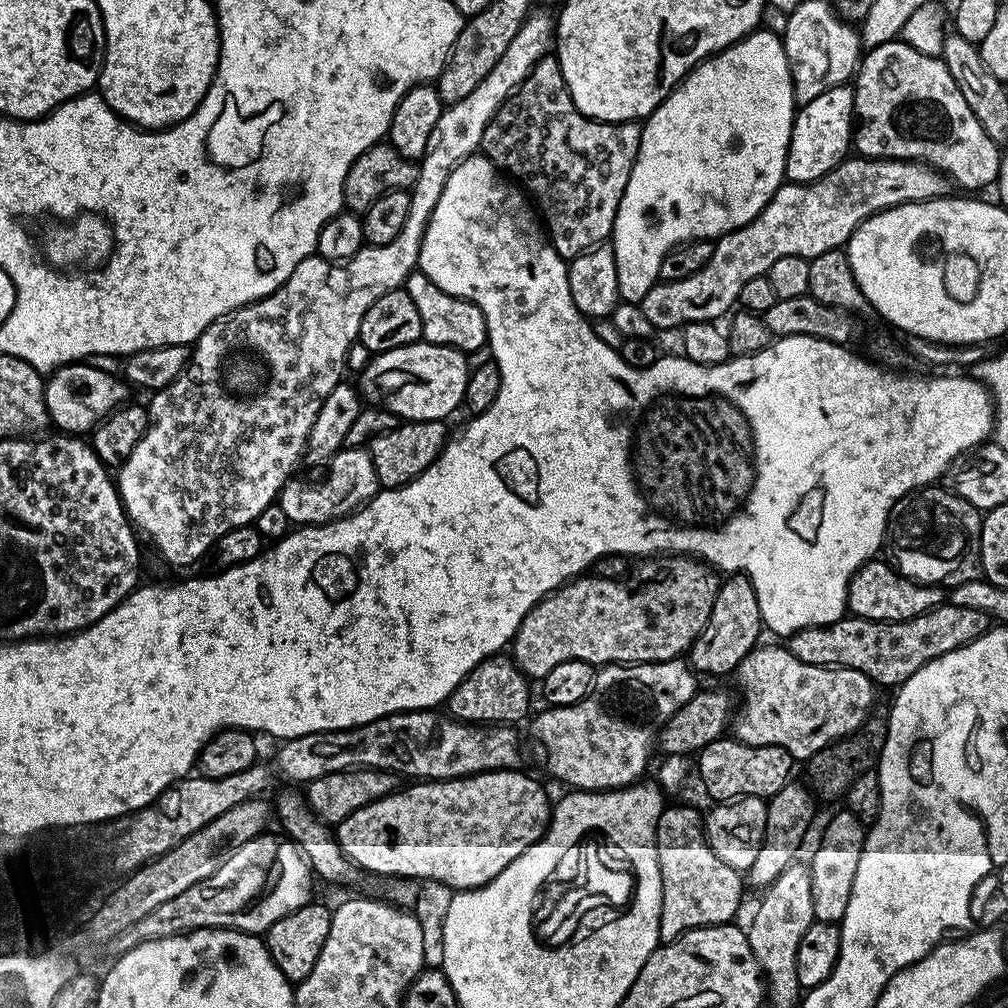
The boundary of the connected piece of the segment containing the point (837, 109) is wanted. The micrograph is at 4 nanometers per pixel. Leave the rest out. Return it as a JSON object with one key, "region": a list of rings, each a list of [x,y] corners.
{"region":[[[839,84],[826,94],[818,94],[814,102],[803,105],[797,111],[795,120],[792,121],[792,137],[790,146],[786,154],[786,166],[784,175],[793,184],[809,184],[812,180],[822,178],[834,166],[838,166],[840,161],[849,155],[850,145],[854,140],[854,91],[848,84]]]}

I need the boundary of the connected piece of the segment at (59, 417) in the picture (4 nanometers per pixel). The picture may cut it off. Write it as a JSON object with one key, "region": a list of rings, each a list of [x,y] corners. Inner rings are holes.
{"region":[[[77,362],[65,364],[63,368],[56,369],[47,377],[44,385],[46,394],[46,406],[48,407],[48,419],[53,425],[57,424],[59,431],[64,434],[88,434],[100,421],[108,417],[116,408],[129,399],[130,388],[119,375],[111,376],[100,368],[95,368],[92,362]]]}

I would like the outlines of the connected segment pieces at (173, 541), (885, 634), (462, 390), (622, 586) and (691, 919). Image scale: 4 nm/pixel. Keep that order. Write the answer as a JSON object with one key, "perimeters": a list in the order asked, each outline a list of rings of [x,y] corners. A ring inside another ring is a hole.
{"perimeters":[[[[533,11],[528,16],[525,23],[514,36],[514,40],[510,42],[506,48],[506,52],[502,54],[502,58],[498,59],[494,68],[490,70],[490,74],[486,74],[482,82],[474,87],[466,98],[457,104],[449,104],[441,112],[438,118],[438,126],[434,126],[434,130],[430,133],[430,142],[426,142],[426,154],[424,159],[419,161],[420,177],[418,182],[414,182],[414,186],[410,189],[410,214],[406,218],[406,226],[402,226],[402,231],[398,233],[398,238],[394,238],[394,242],[386,242],[385,244],[373,244],[360,249],[358,254],[354,254],[349,260],[343,261],[340,272],[341,284],[337,286],[336,293],[328,296],[332,292],[332,284],[328,281],[329,265],[318,254],[308,256],[302,262],[298,262],[298,266],[294,266],[294,274],[290,274],[290,278],[280,289],[274,294],[270,294],[264,300],[256,300],[253,304],[248,304],[244,308],[240,308],[231,316],[215,320],[211,326],[204,331],[203,334],[196,339],[194,347],[191,349],[188,357],[188,367],[184,369],[184,373],[179,378],[173,380],[170,387],[161,388],[151,393],[152,401],[147,401],[148,410],[148,429],[146,434],[142,434],[142,438],[138,442],[138,446],[134,446],[134,450],[130,453],[130,458],[126,458],[124,464],[119,465],[120,480],[118,476],[118,491],[120,500],[124,504],[124,510],[128,514],[129,521],[141,533],[152,539],[154,547],[160,551],[160,556],[164,560],[169,560],[172,564],[192,564],[195,560],[200,560],[211,553],[215,547],[216,541],[223,537],[228,531],[234,530],[236,527],[246,527],[255,525],[256,519],[267,510],[268,507],[277,503],[280,495],[280,489],[288,483],[292,472],[296,468],[296,463],[302,460],[308,447],[308,435],[316,421],[316,415],[322,410],[322,406],[326,402],[326,398],[330,394],[330,390],[334,390],[334,386],[338,386],[342,382],[340,375],[345,375],[345,360],[347,351],[350,350],[352,343],[358,340],[360,335],[360,327],[362,326],[362,318],[366,314],[366,310],[370,310],[370,306],[374,306],[374,302],[378,302],[378,298],[382,298],[382,294],[386,294],[390,290],[401,287],[407,281],[411,272],[417,271],[420,262],[420,247],[422,246],[422,238],[424,231],[428,225],[430,214],[434,210],[434,206],[438,206],[438,198],[442,198],[442,186],[446,186],[446,178],[450,178],[452,171],[458,167],[467,156],[473,155],[479,149],[480,139],[486,130],[488,123],[496,117],[497,110],[512,96],[513,92],[520,87],[526,77],[530,74],[530,70],[538,61],[549,55],[550,49],[554,44],[554,20],[548,17],[544,12]]],[[[945,602],[918,618],[902,622],[887,624],[884,620],[841,618],[821,628],[803,628],[787,637],[786,646],[794,658],[810,666],[853,668],[869,676],[877,685],[899,686],[932,660],[974,642],[989,627],[990,617],[982,610],[969,610],[967,606]]],[[[417,342],[398,346],[394,350],[375,353],[371,357],[364,370],[359,372],[358,391],[369,405],[390,410],[390,414],[399,416],[401,421],[410,420],[443,420],[449,419],[448,415],[457,407],[463,405],[466,394],[466,382],[470,371],[469,357],[459,352],[456,348],[442,346],[441,344],[430,344]]],[[[661,554],[645,559],[627,578],[605,578],[595,574],[581,574],[574,580],[569,580],[549,596],[539,600],[534,607],[526,614],[526,618],[521,622],[514,639],[510,644],[510,656],[517,668],[529,678],[542,678],[554,670],[554,666],[559,666],[562,662],[577,660],[586,662],[593,666],[603,666],[606,664],[653,664],[656,660],[675,660],[683,657],[691,648],[692,643],[702,634],[706,622],[710,618],[710,610],[714,610],[714,598],[718,594],[722,583],[721,577],[709,565],[692,559],[691,556],[678,556],[675,554]]],[[[665,807],[656,827],[656,853],[662,874],[662,906],[660,907],[660,938],[677,940],[692,928],[735,921],[745,881],[722,858],[718,858],[704,835],[704,820],[692,808]]]]}

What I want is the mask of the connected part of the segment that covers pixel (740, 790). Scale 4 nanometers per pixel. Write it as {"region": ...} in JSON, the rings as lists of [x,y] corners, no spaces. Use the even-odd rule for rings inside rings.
{"region":[[[721,738],[710,742],[698,753],[700,780],[713,796],[713,801],[739,800],[741,796],[771,798],[789,783],[794,767],[792,755],[778,746],[750,746],[735,738]]]}

